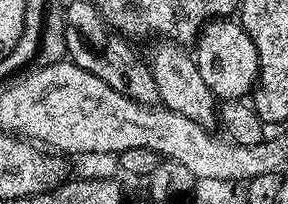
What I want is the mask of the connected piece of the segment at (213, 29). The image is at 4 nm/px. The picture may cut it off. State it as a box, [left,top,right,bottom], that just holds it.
[195,17,259,101]

